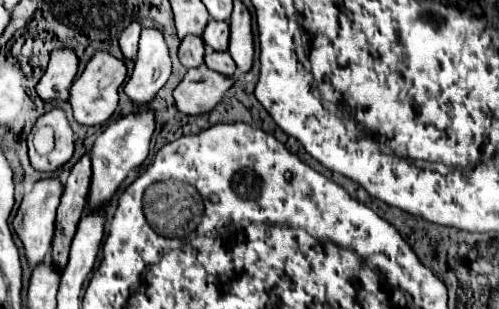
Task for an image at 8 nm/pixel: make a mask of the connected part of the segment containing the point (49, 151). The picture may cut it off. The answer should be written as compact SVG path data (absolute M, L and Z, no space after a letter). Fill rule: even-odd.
M55 107L47 113L43 113L35 127L31 129L31 133L27 135L27 145L29 145L29 159L31 165L37 171L45 171L45 173L53 173L57 171L61 165L65 165L71 155L73 155L73 145L75 145L75 137L73 137L73 129L65 117L65 111ZM43 127L49 127L53 131L53 145L45 145L47 141L41 141L39 131Z

